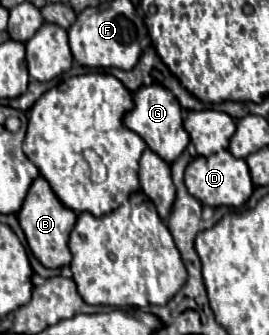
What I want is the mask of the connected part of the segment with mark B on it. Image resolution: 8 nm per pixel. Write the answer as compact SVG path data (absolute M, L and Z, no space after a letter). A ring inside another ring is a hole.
M37 177L33 181L17 219L27 237L27 245L31 249L31 253L43 267L59 269L59 267L65 267L71 263L71 251L69 251L67 241L69 241L69 233L77 221L77 215L57 199L57 195L53 193L53 189L49 187L49 183L43 177Z

